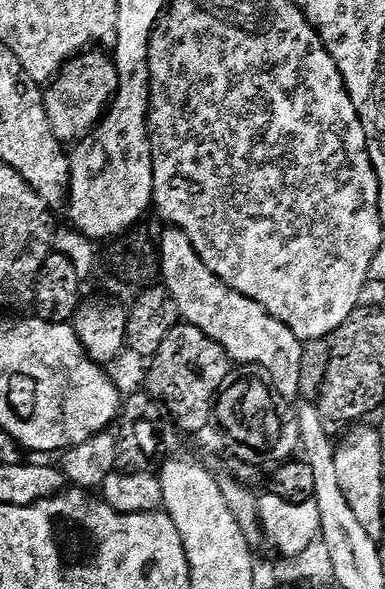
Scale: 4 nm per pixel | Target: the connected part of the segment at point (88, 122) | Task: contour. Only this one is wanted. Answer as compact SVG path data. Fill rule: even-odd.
M81 51L69 58L60 72L47 82L44 89L44 106L50 127L61 143L72 143L87 134L104 120L119 90L119 71L116 62L107 52Z

